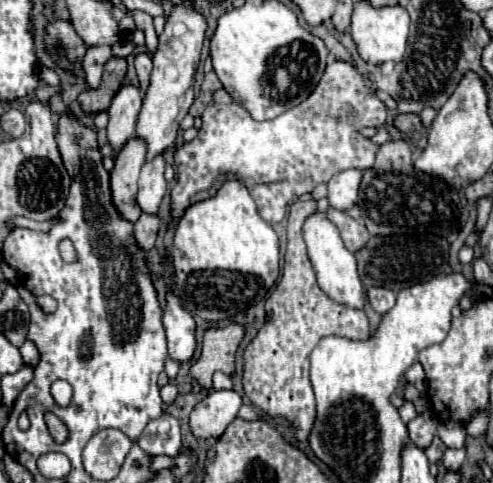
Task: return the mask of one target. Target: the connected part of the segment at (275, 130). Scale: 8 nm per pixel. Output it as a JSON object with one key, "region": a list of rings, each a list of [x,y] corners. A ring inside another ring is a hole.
{"region":[[[336,60],[326,66],[320,84],[308,100],[266,122],[252,120],[246,108],[236,104],[226,90],[218,90],[202,114],[198,136],[174,154],[178,182],[170,192],[170,226],[174,228],[178,224],[198,192],[208,190],[226,174],[236,174],[240,180],[252,180],[256,184],[288,180],[292,184],[300,182],[300,188],[314,188],[342,170],[368,170],[374,164],[378,146],[360,136],[358,130],[364,126],[382,126],[388,114],[386,106],[376,96],[370,96],[370,88],[372,82],[366,74],[360,74],[348,62]]]}

